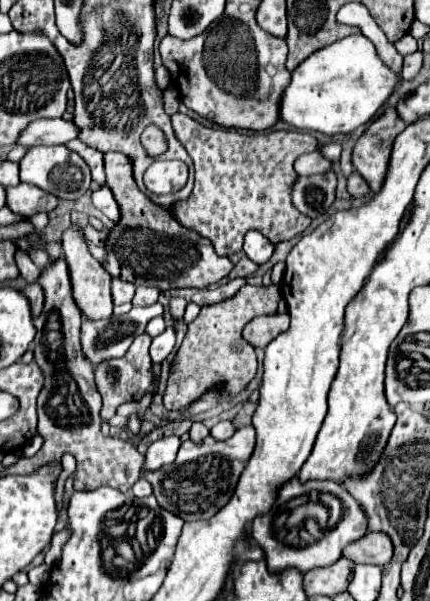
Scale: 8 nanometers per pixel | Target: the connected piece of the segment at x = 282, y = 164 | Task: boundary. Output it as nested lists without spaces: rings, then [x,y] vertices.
[[[180,113],[172,115],[172,127],[196,167],[196,183],[194,183],[192,195],[188,197],[188,201],[172,205],[172,211],[176,213],[178,221],[184,227],[198,231],[202,237],[208,237],[218,255],[230,257],[234,253],[240,253],[244,235],[250,229],[258,229],[270,243],[276,245],[284,239],[302,235],[310,227],[312,219],[300,213],[292,205],[290,185],[294,183],[294,177],[296,177],[296,171],[292,167],[294,159],[318,149],[318,141],[312,135],[302,133],[302,131],[266,131],[266,133],[256,133],[256,135],[242,135],[236,131],[204,127],[196,119],[188,115],[180,115]]]

